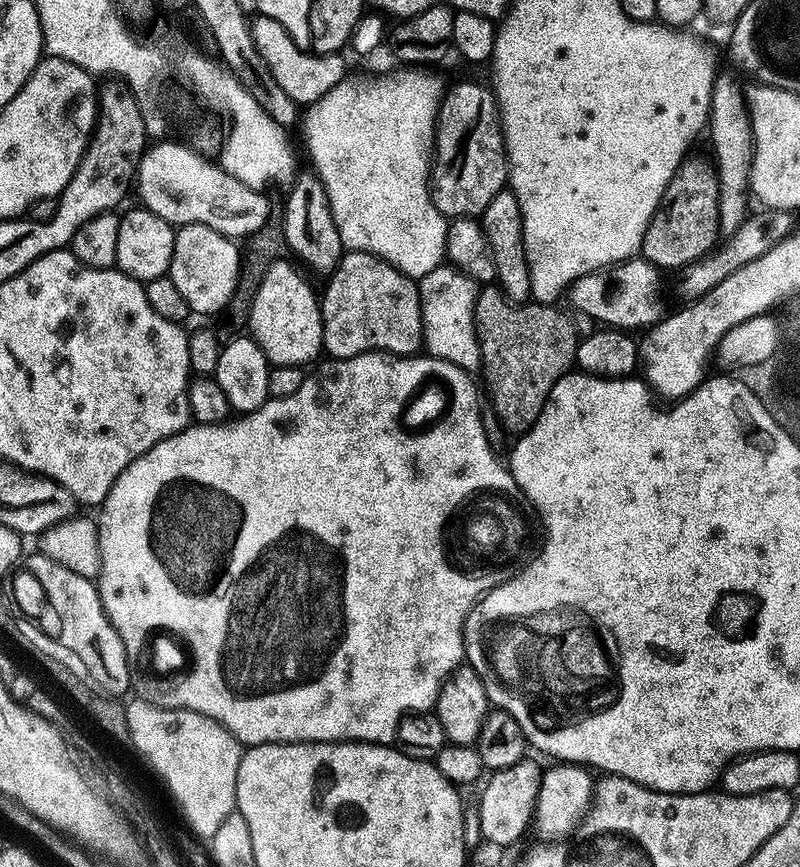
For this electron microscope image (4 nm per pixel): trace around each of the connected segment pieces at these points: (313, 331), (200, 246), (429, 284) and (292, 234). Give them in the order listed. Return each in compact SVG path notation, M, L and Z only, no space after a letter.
M274 262L268 267L268 272L264 276L264 281L262 281L259 286L256 287L256 295L252 297L252 308L247 313L248 322L246 325L247 331L250 333L251 339L256 341L256 344L264 352L264 357L267 358L269 365L272 366L294 366L295 364L301 366L308 366L308 363L315 358L316 355L321 355L324 346L324 323L320 317L320 300L312 293L312 288L291 268L290 265L284 264L285 262Z
M182 224L176 228L174 238L174 254L170 258L170 266L167 275L178 286L182 298L186 298L189 313L200 316L212 316L215 312L224 312L231 302L233 296L237 295L240 286L240 269L242 267L241 249L236 249L237 242L227 235L214 230L210 225L204 224Z
M455 268L453 272L437 272L434 269L430 270L430 274L419 277L418 287L420 290L420 313L424 319L424 335L427 343L429 345L432 343L437 348L435 351L439 353L445 363L457 364L470 374L479 373L482 368L480 362L480 337L476 335L476 322L474 319L478 303L478 297L476 297L477 281L472 280L459 268Z
M308 172L302 173L297 178L296 185L288 196L288 205L284 208L284 224L282 223L284 243L291 251L293 248L314 271L331 274L339 266L340 257L344 255L346 249L332 217L332 210L328 206L324 183L319 176Z

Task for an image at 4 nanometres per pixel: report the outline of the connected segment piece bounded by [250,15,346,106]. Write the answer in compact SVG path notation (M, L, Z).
M257 15L255 19L251 21L250 27L258 54L262 54L270 74L274 74L274 82L278 82L278 86L282 86L282 90L290 94L297 106L315 103L339 80L345 79L343 55L317 54L311 50L300 49L290 38L290 34L286 34L286 30L282 30L282 26L274 22L274 18Z

